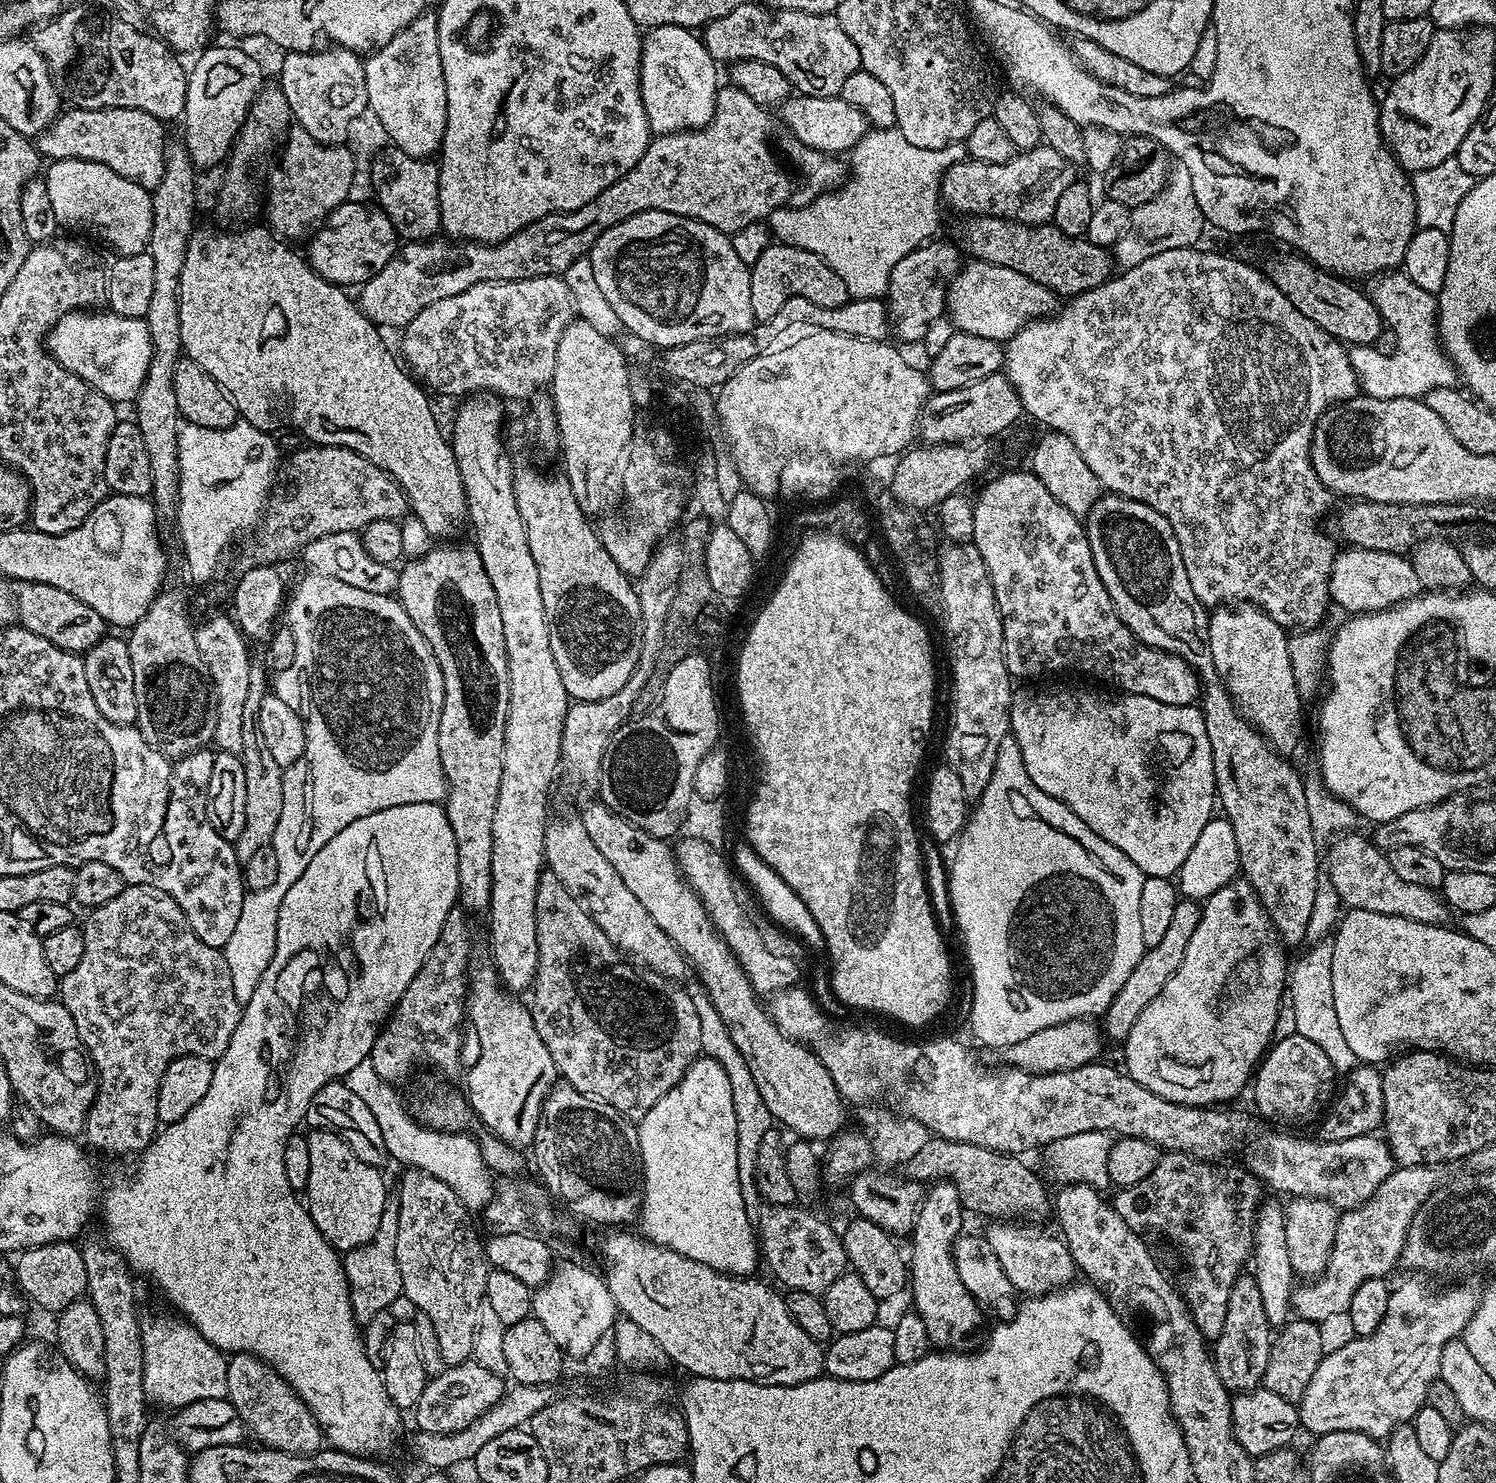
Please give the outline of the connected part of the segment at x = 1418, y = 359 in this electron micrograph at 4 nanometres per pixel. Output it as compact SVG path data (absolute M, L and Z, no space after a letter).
M1389 270L1369 284L1372 285L1367 285L1366 291L1370 302L1374 302L1383 327L1394 332L1396 349L1394 354L1381 355L1367 344L1348 348L1348 357L1363 395L1383 400L1407 396L1422 398L1435 388L1453 387L1457 383L1458 373L1444 345L1440 343L1436 322L1437 297L1422 290L1422 286L1414 286L1403 270Z

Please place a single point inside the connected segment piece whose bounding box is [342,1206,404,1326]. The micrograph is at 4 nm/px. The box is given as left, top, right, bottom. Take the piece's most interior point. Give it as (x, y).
(372, 1270)

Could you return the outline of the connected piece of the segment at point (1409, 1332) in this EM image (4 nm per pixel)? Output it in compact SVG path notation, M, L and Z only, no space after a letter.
M1409 1275L1409 1280L1404 1280L1400 1285L1391 1289L1394 1303L1386 1306L1386 1318L1382 1318L1382 1322L1378 1326L1378 1330L1374 1330L1374 1334L1369 1336L1356 1336L1345 1342L1341 1348L1325 1351L1322 1362L1318 1362L1318 1370L1314 1370L1314 1376L1310 1378L1310 1384L1306 1386L1306 1390L1300 1395L1298 1401L1298 1411L1300 1414L1300 1428L1303 1431L1312 1432L1313 1437L1322 1434L1330 1434L1338 1430L1350 1430L1351 1432L1361 1432L1367 1436L1372 1436L1378 1441L1383 1441L1398 1424L1407 1424L1418 1414L1418 1410L1425 1407L1428 1391L1433 1382L1435 1382L1440 1374L1440 1363L1442 1362L1442 1350L1446 1350L1446 1342L1463 1337L1464 1327L1470 1322L1470 1318L1474 1314L1474 1310L1478 1306L1480 1296L1472 1288L1463 1288L1462 1285L1456 1284L1453 1288L1431 1288L1427 1284L1427 1279L1421 1278L1419 1275Z

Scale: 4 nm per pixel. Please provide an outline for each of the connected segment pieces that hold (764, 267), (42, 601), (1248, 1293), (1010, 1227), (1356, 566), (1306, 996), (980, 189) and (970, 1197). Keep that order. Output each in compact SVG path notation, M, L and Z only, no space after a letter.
M772 242L769 243L766 250L762 250L762 258L758 258L758 262L754 262L750 267L752 269L750 274L750 310L754 310L754 318L757 322L774 318L774 314L778 314L778 310L782 310L784 303L794 295L805 296L810 298L810 302L827 308L837 308L848 303L850 299L846 290L846 282L842 282L842 278L838 278L838 274L834 274L834 270L830 270L830 266L826 266L826 262L822 258L818 258L818 254L810 254L810 250Z
M17 580L11 585L11 590L12 598L16 601L19 627L46 638L46 642L54 642L54 646L62 650L83 654L106 634L106 625L98 610L74 598L74 594L66 594L66 590L58 590L58 586Z
M1240 1274L1230 1290L1230 1302L1226 1302L1226 1323L1222 1334L1214 1341L1211 1349L1212 1360L1218 1370L1218 1378L1228 1387L1229 1393L1251 1392L1261 1387L1272 1352L1273 1329L1262 1306L1262 1294L1258 1291L1256 1278L1251 1274Z
M992 1222L986 1229L990 1242L990 1250L994 1250L998 1262L1002 1262L1002 1270L1006 1270L1006 1278L1010 1278L1013 1289L1025 1297L1043 1296L1045 1292L1055 1292L1058 1288L1066 1288L1077 1279L1078 1269L1070 1250L1064 1245L1059 1235L1051 1236L1048 1232L1039 1232L1036 1228L1019 1228L1016 1222Z
M1348 546L1332 563L1328 595L1335 607L1337 604L1338 607L1345 608L1348 614L1378 612L1382 608L1392 608L1420 591L1418 574L1414 574L1414 566L1407 555L1399 556L1382 550Z
M1331 943L1316 944L1296 965L1291 965L1286 976L1286 1000L1292 1003L1292 1024L1295 1035L1310 1038L1330 1058L1337 1073L1347 1074L1357 1067L1354 1050L1346 1046L1342 1025L1338 1023L1338 1010L1334 1010L1334 954Z
M1040 143L1037 148L1017 151L1010 162L987 164L971 158L961 159L959 164L946 170L940 183L940 194L945 205L969 216L1001 216L1023 224L1047 224L1058 206L1058 194L1070 183L1064 177L1066 165L1062 154L1049 144Z
M932 1138L906 1164L909 1180L921 1182L944 1181L953 1184L960 1195L960 1203L969 1213L981 1212L988 1218L1020 1218L1016 1216L1044 1216L1050 1212L1050 1192L1023 1164L1021 1157L1007 1152L995 1152L957 1140Z

